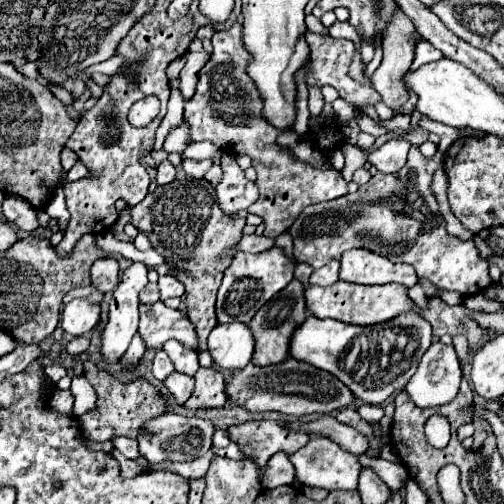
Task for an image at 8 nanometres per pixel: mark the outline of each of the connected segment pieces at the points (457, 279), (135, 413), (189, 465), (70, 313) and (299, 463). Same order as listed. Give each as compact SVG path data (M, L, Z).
M412 145L408 151L408 161L400 171L396 173L378 171L368 183L360 185L356 193L348 193L348 195L342 195L340 199L306 207L298 215L294 225L288 229L294 239L294 259L310 263L314 269L318 269L326 265L330 259L340 259L342 253L348 249L366 247L370 251L376 251L378 255L392 259L392 263L412 265L420 279L432 281L438 289L458 291L464 297L484 291L488 285L494 283L494 279L488 275L488 261L480 257L472 239L462 241L458 237L452 237L446 231L446 221L440 217L438 203L430 193L432 173L442 167L442 161L444 161L444 155L440 151L434 157L424 157L420 149Z
M84 361L84 377L88 379L88 383L94 387L98 395L96 407L80 417L80 427L82 427L84 437L90 437L94 441L108 441L116 435L138 439L140 427L148 423L148 419L168 413L166 399L144 377L138 377L130 383L122 383L112 373L104 373L102 369L98 369L98 365L92 361Z
M210 449L206 455L202 455L200 459L190 462L169 462L165 461L159 464L149 463L144 456L140 456L135 460L139 464L147 464L152 471L167 470L186 477L186 479L198 479L198 477L204 477L210 461L214 459L214 451Z
M74 299L68 305L64 305L60 325L66 333L78 337L90 333L98 321L100 321L100 305L94 305L86 299Z
M312 437L308 441L308 445L304 445L300 451L296 451L296 455L290 457L290 461L296 467L296 479L302 485L308 487L322 487L328 491L334 489L342 489L342 491L350 491L358 487L358 477L360 471L364 469L358 461L358 455L348 455L348 451L344 451L342 447L336 447L336 443L332 443L332 439L324 439L320 437Z

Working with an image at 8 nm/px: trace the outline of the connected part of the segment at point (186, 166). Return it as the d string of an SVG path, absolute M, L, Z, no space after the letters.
M186 159L186 161L182 163L182 169L186 171L186 175L190 175L190 177L194 177L194 179L202 179L210 167L212 167L212 161L210 161L210 159L206 159L206 161L202 161L202 163L188 161L188 159Z

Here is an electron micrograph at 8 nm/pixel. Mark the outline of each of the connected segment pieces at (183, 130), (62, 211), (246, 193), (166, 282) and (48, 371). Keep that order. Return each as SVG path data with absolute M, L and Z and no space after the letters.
M182 121L178 127L170 129L166 141L164 141L164 151L166 153L182 153L188 145L190 145L190 125L186 121Z
M60 177L60 185L54 189L54 195L52 195L52 199L48 201L48 205L44 209L52 219L58 221L60 229L66 229L66 225L70 221L70 213L66 209L66 199L64 199L64 189L62 189L64 185L62 183L64 183L64 177Z
M222 155L224 177L216 187L218 203L224 213L236 213L248 209L258 199L258 187L244 177L244 171L238 167L234 155Z
M162 275L158 279L158 285L160 285L160 295L162 295L162 301L166 297L182 297L184 295L184 285L172 277L172 275Z
M53 363L44 368L44 373L50 377L54 383L57 383L67 375L67 369L58 363Z

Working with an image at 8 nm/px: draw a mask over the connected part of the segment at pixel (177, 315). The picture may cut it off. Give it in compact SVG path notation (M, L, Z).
M162 301L154 305L140 305L138 333L150 349L162 347L168 339L178 339L196 349L196 331L190 319L180 309L170 309Z

